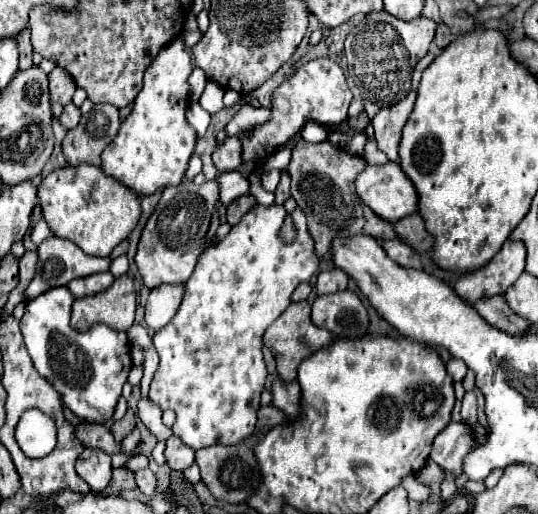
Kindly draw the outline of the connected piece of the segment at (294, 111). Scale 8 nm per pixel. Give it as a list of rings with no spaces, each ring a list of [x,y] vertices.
[[[313,59],[301,65],[287,81],[283,81],[273,91],[269,121],[239,133],[239,139],[243,143],[243,151],[241,151],[243,163],[247,161],[253,161],[257,165],[265,163],[265,159],[273,155],[277,147],[285,145],[293,135],[297,135],[307,121],[317,121],[319,125],[335,125],[345,121],[351,97],[353,95],[347,87],[347,81],[339,63],[331,59]]]

